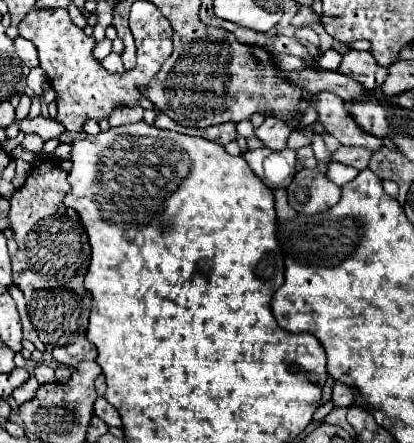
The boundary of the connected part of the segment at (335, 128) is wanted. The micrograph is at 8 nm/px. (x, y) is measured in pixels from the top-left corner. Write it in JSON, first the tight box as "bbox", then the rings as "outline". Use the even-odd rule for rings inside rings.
{"bbox":[306,93,382,153],"outline":[[[318,93],[318,95],[306,95],[308,101],[318,99],[318,121],[326,127],[328,133],[332,133],[342,145],[352,147],[364,147],[372,153],[382,149],[382,141],[378,137],[372,137],[370,133],[364,133],[356,121],[352,121],[352,115],[348,113],[348,105],[344,105],[344,99],[336,97],[334,93]]]}

